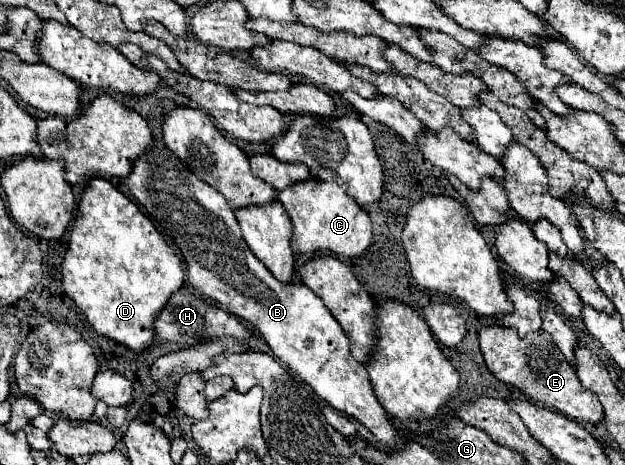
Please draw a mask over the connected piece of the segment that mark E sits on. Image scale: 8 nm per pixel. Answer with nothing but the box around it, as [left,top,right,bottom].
[478,325,602,423]

